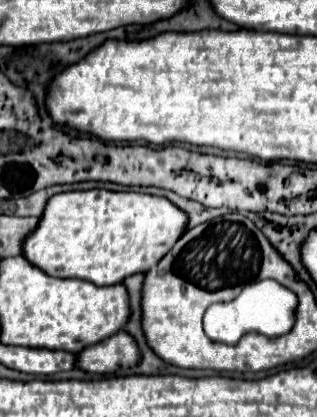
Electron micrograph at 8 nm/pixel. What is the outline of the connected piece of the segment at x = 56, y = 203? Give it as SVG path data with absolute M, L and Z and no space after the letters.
M77 190L53 194L39 218L39 224L25 236L21 250L33 266L53 278L79 278L97 286L119 284L123 278L157 268L157 260L169 252L187 224L185 212L173 208L165 198L139 192L109 192L109 190Z

